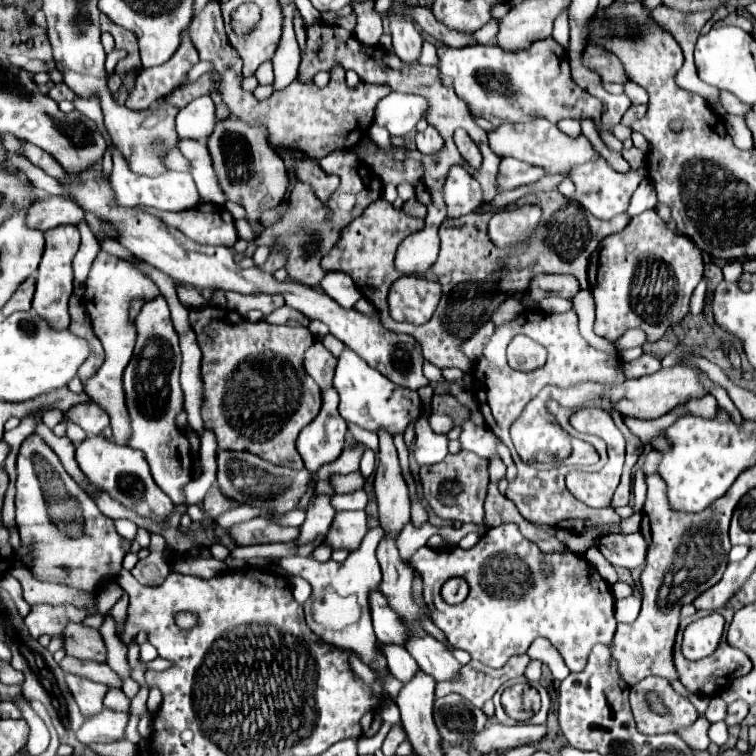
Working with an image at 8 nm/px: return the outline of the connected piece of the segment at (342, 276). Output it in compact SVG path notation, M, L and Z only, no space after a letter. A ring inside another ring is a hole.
M326 273L320 281L320 289L342 307L354 307L354 303L362 297L352 277L346 273Z

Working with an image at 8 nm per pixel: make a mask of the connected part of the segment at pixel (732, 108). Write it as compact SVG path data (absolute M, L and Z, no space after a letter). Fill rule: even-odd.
M722 91L722 93L720 93L720 101L722 101L726 113L738 115L738 113L748 113L748 111L752 109L752 105L742 105L742 101L738 101L738 99L736 99L732 93L728 93L728 91Z

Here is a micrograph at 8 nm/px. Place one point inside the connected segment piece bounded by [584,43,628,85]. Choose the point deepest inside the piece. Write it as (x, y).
(605, 64)

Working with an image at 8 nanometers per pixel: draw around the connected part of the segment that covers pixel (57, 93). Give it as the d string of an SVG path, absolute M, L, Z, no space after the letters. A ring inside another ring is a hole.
M56 83L50 91L48 91L48 97L52 97L56 103L64 101L64 99L72 99L72 91L68 89L68 85L64 83Z

